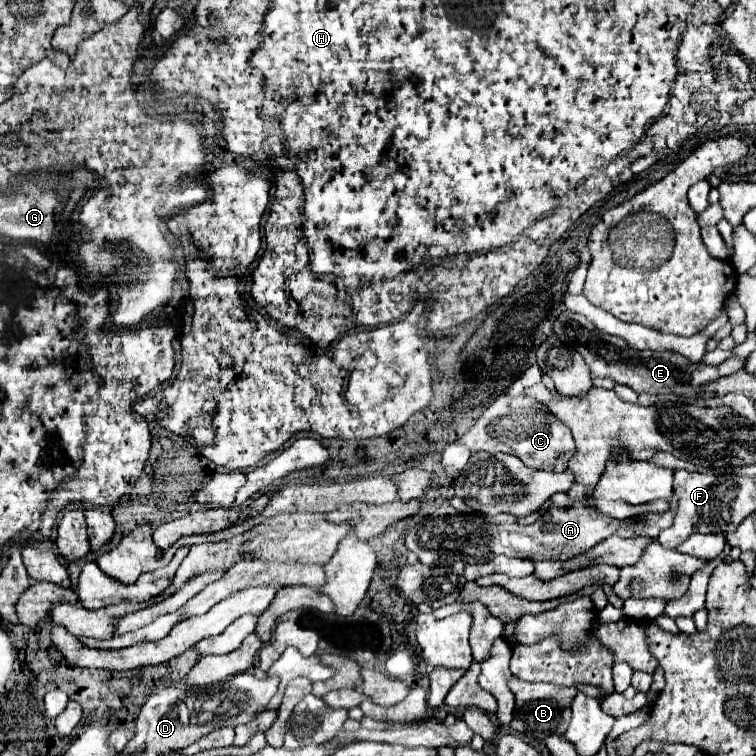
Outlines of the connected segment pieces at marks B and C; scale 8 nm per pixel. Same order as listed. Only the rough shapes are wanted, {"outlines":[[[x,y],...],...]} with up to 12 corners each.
{"outlines":[[[515,676],[511,728],[535,740],[565,734],[579,686]],[[499,396],[459,438],[565,472],[571,430],[527,396]]]}

